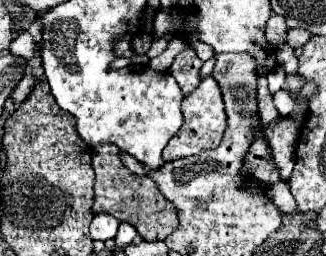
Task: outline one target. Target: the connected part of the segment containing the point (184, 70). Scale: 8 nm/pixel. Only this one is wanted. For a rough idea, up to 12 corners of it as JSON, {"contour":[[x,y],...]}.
{"contour":[[185,48],[171,74],[185,94],[197,88],[203,60]]}

